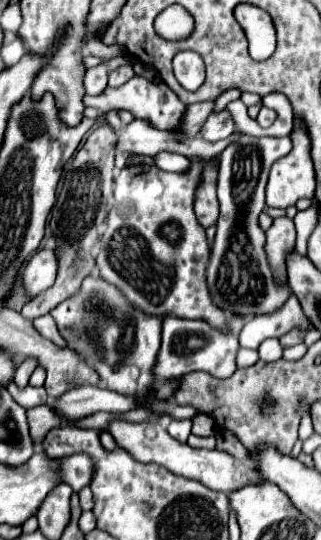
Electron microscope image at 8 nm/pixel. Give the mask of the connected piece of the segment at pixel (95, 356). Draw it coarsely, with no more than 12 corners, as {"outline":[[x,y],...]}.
{"outline":[[88,276],[50,316],[108,390],[172,420],[156,398],[160,320]]}

